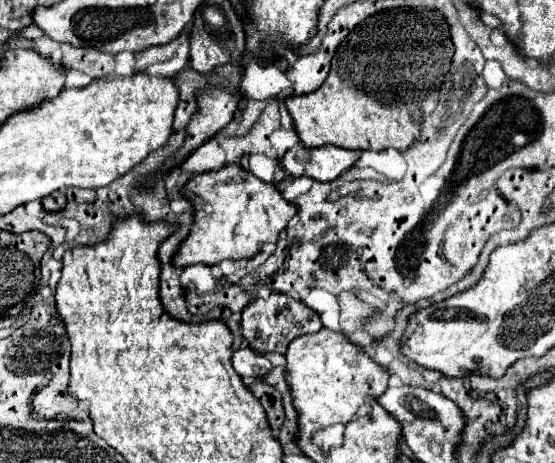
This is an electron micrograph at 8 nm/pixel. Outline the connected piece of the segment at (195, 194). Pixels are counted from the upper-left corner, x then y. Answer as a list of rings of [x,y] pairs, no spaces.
[[[237,163],[223,165],[215,171],[205,171],[189,179],[189,183],[183,187],[183,195],[193,201],[195,207],[195,221],[189,237],[183,241],[175,255],[177,267],[189,267],[189,265],[217,265],[223,259],[251,259],[261,251],[263,243],[277,243],[281,231],[285,231],[289,219],[297,213],[297,207],[283,199],[283,195],[277,191],[275,183],[265,183],[259,177],[255,177],[251,171],[241,169]]]

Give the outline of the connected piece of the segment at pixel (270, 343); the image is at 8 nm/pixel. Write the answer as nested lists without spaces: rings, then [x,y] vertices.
[[[273,293],[267,299],[255,299],[243,309],[243,317],[241,317],[243,337],[249,341],[249,347],[257,353],[269,353],[269,351],[285,353],[287,343],[291,343],[293,339],[305,333],[317,333],[321,327],[323,327],[321,319],[313,309],[281,293]]]

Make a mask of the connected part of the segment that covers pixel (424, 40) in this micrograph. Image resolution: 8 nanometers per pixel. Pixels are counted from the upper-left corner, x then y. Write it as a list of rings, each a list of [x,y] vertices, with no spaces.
[[[399,7],[375,13],[373,17],[359,23],[349,33],[349,37],[345,37],[345,41],[341,41],[331,61],[329,77],[325,79],[321,89],[307,93],[305,97],[285,99],[297,135],[301,137],[305,147],[321,147],[329,143],[335,147],[359,151],[383,151],[389,147],[405,151],[419,135],[425,113],[429,115],[439,103],[439,87],[451,67],[453,49],[455,47],[451,41],[449,23],[437,9]]]

